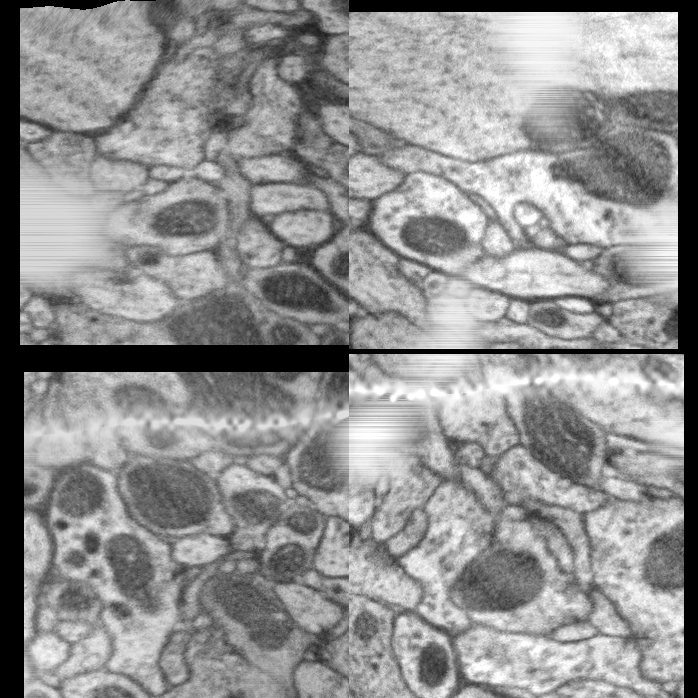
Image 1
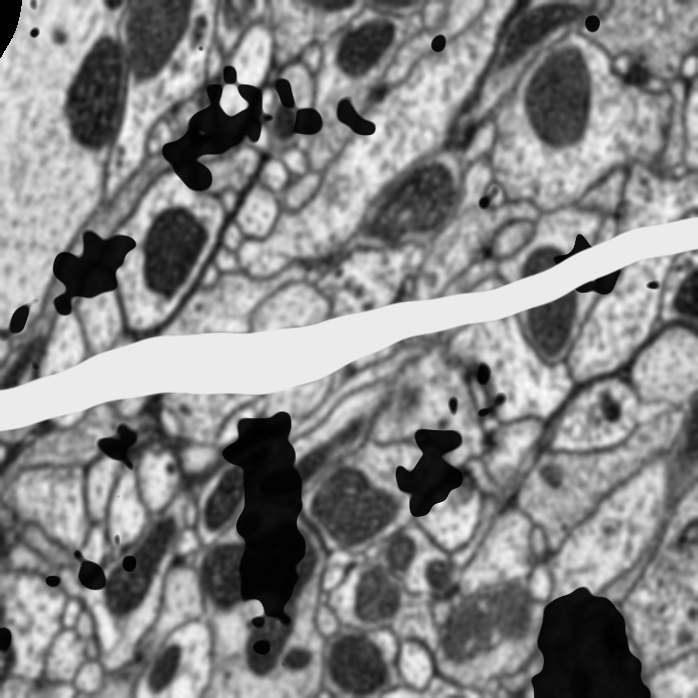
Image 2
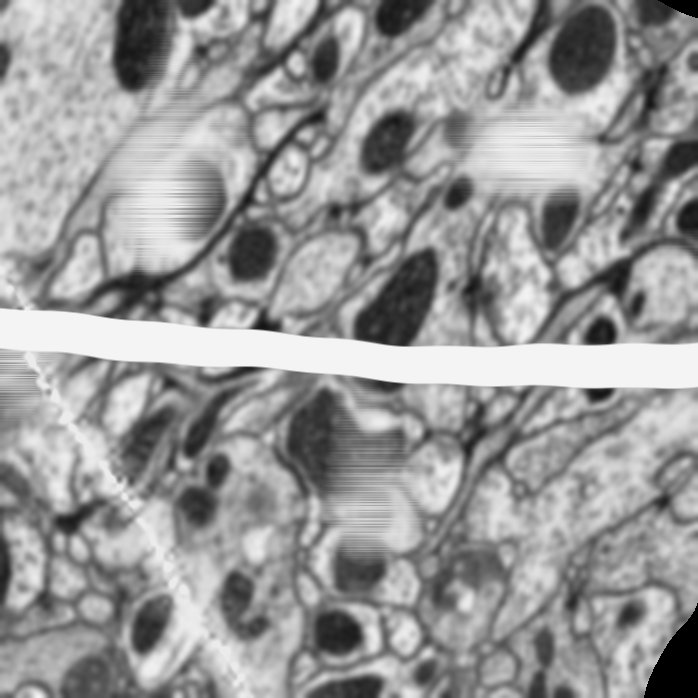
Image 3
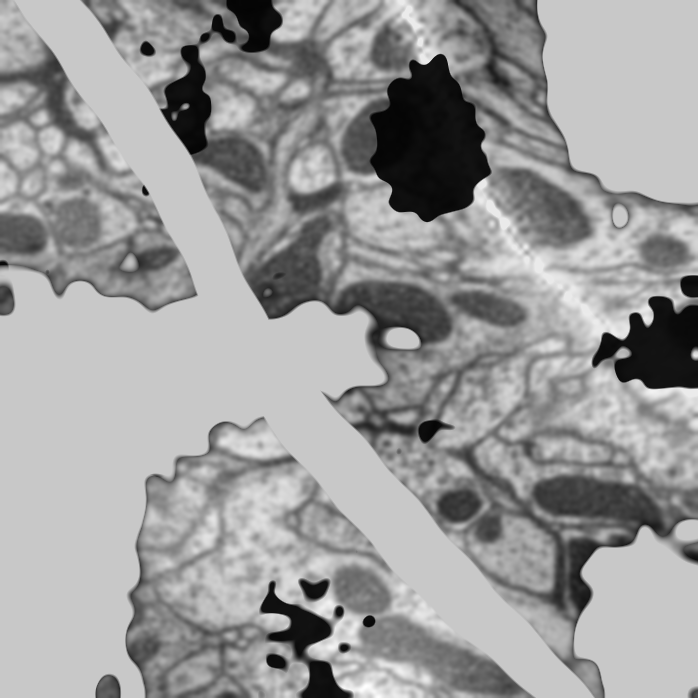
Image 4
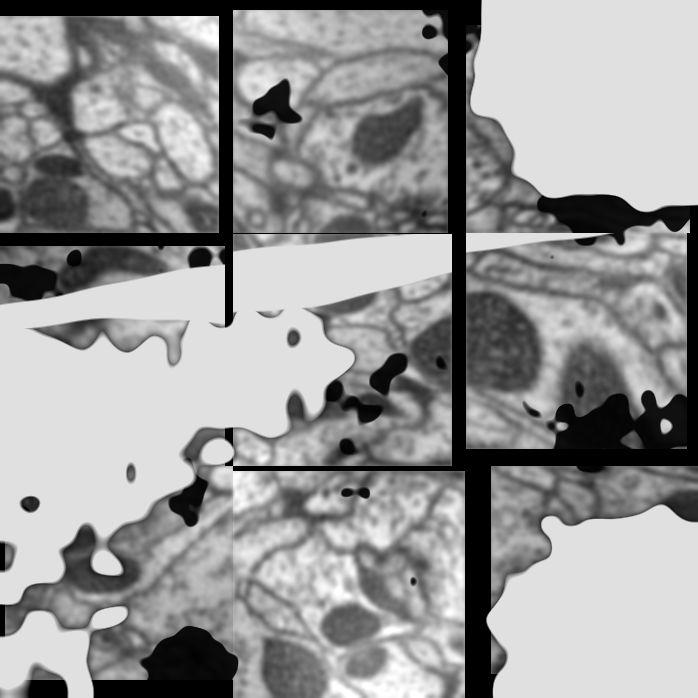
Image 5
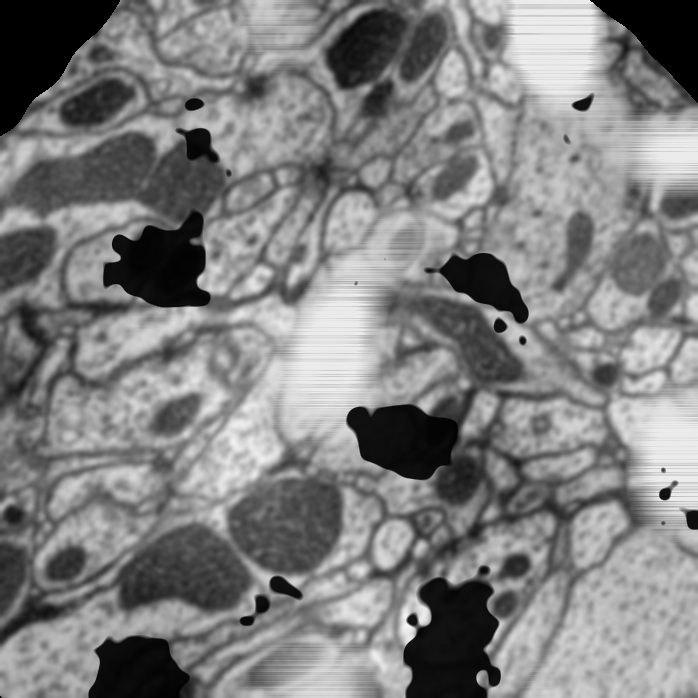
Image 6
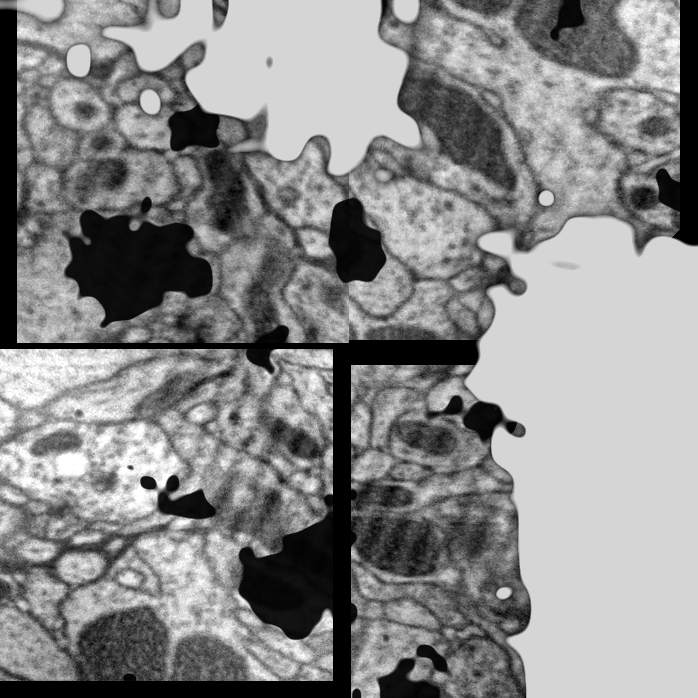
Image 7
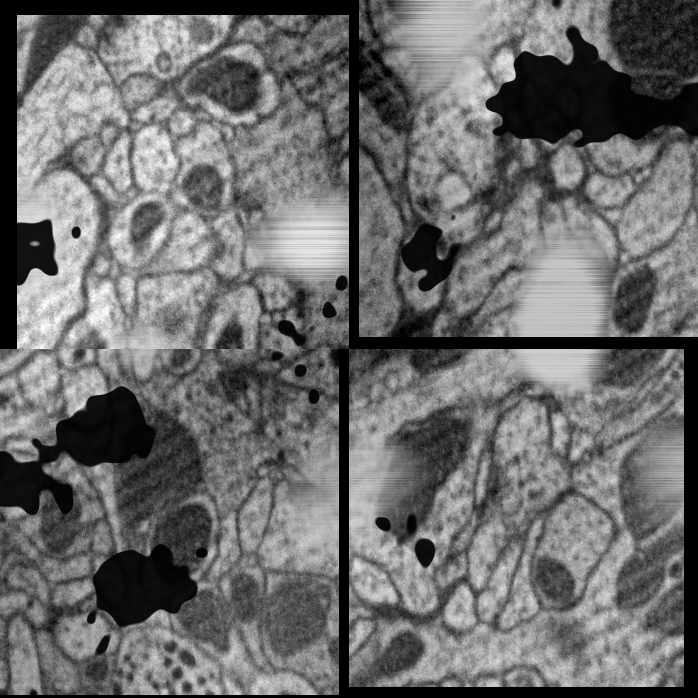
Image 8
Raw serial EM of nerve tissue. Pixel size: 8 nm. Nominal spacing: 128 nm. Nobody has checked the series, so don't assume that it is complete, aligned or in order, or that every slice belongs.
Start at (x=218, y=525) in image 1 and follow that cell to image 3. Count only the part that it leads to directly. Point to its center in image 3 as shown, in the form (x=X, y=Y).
(x=344, y=630)

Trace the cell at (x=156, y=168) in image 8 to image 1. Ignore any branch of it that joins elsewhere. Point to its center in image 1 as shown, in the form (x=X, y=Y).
(x=270, y=199)

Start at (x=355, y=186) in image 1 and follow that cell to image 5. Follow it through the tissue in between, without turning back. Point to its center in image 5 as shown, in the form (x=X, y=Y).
(x=376, y=73)

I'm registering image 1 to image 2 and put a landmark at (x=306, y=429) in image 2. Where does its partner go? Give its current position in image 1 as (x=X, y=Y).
(x=360, y=371)

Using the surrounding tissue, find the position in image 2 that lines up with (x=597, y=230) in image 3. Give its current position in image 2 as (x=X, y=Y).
(x=594, y=324)

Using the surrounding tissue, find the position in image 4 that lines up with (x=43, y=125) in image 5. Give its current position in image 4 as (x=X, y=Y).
(x=45, y=136)

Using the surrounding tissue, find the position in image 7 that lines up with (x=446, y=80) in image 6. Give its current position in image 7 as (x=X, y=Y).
(x=386, y=466)

